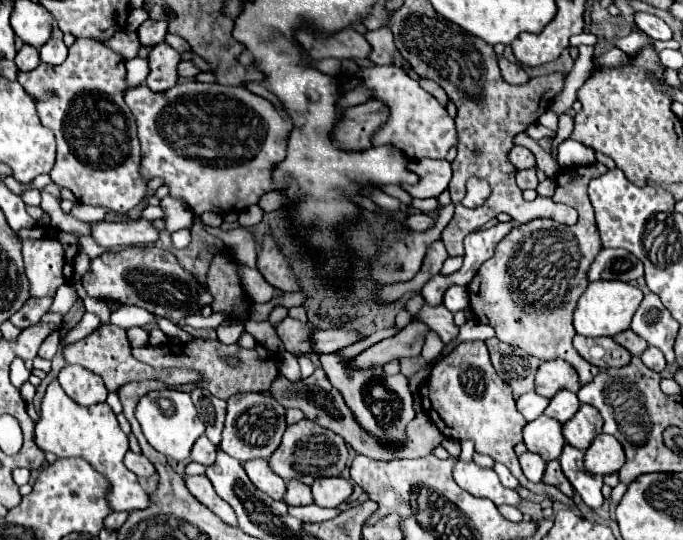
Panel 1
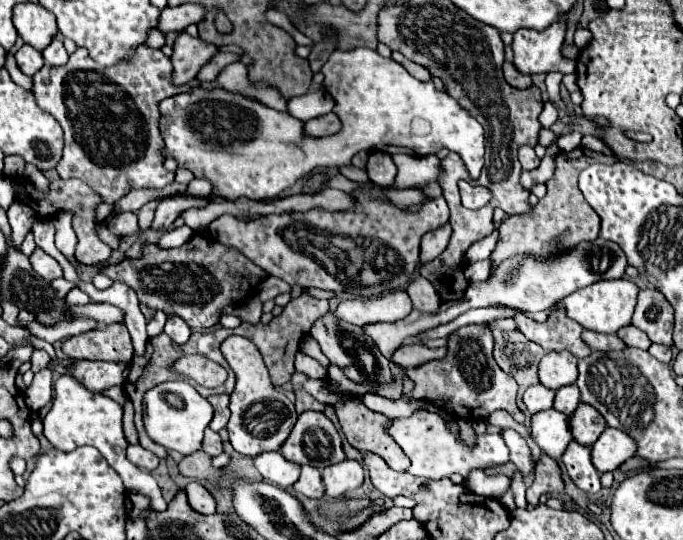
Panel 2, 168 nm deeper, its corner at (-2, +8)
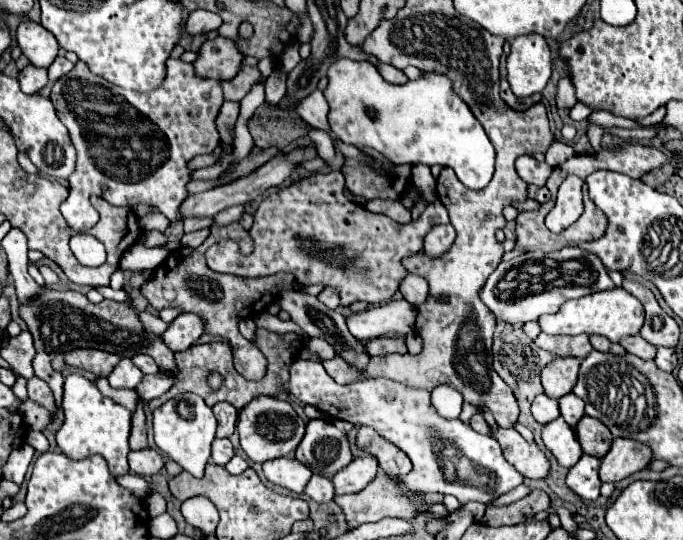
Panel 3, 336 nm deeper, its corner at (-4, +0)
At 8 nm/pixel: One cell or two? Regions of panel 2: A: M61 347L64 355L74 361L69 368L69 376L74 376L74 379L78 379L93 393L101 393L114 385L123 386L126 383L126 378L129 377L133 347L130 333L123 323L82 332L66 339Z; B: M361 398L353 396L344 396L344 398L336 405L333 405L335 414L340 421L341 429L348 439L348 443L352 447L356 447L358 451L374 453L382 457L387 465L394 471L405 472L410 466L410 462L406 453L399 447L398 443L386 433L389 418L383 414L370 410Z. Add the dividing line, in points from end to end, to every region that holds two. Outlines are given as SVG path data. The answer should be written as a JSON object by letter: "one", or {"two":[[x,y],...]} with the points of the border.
{"A":{"two":[[74,361],[76,359],[87,359],[125,362],[129,364]]},"B":"one"}

